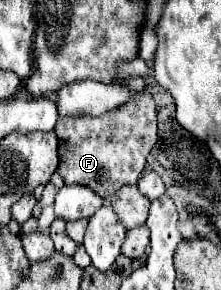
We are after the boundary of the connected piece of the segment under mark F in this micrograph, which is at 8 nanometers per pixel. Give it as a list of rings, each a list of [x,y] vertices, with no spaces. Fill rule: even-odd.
[[[149,88],[139,92],[129,104],[99,118],[65,116],[57,120],[55,134],[59,138],[59,168],[65,184],[89,186],[101,198],[125,184],[137,184],[145,168],[145,158],[157,142],[155,102]]]

